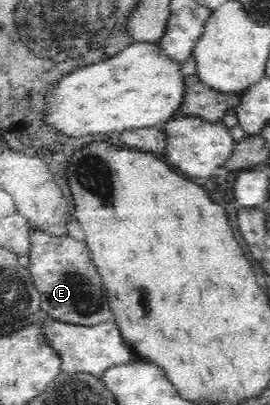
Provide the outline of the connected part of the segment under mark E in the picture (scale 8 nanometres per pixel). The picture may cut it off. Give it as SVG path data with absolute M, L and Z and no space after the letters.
M34 230L31 232L31 239L33 239L33 252L29 254L28 269L40 292L40 308L47 316L81 326L115 321L115 313L107 296L107 287L91 258L91 251L86 241L76 240L70 236L54 238Z

